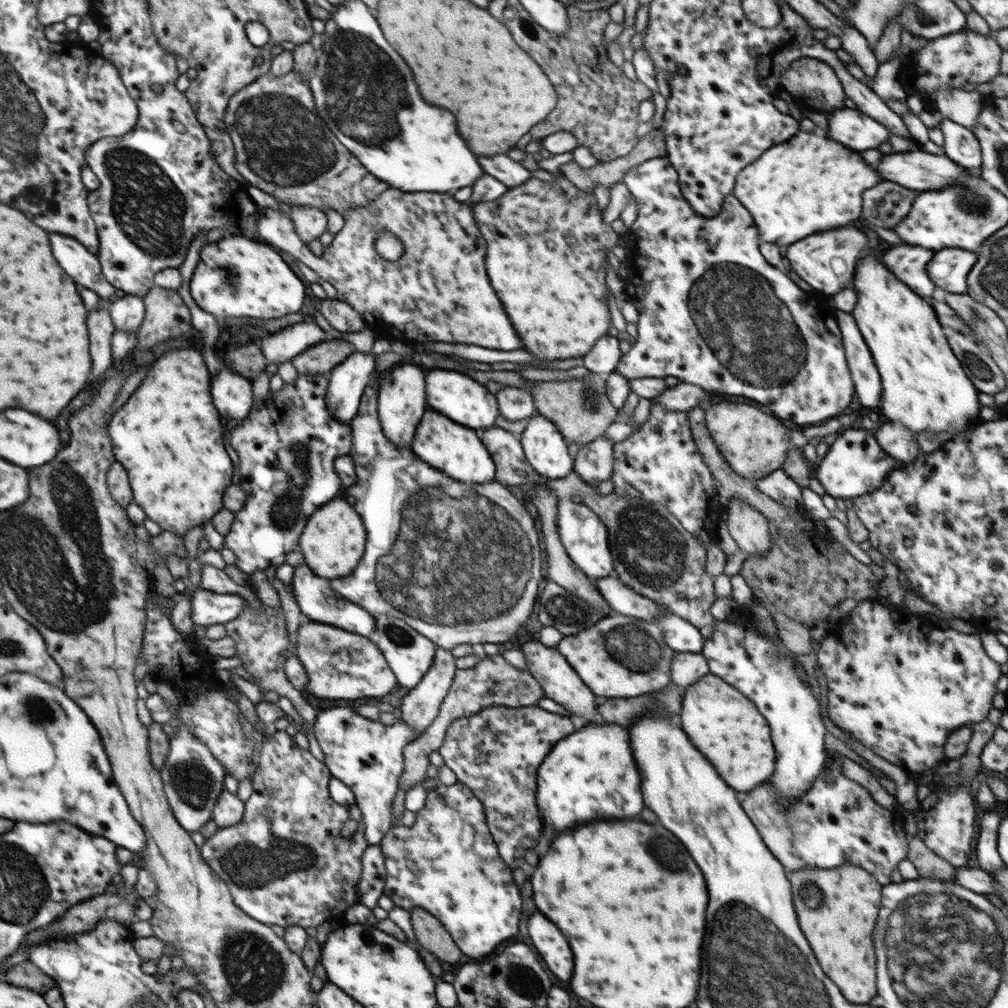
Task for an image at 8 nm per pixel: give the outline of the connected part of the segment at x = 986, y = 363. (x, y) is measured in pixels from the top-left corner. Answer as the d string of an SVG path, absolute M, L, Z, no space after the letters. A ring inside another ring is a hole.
M960 331L948 337L947 341L976 390L993 396L1006 390L1004 373L980 344Z

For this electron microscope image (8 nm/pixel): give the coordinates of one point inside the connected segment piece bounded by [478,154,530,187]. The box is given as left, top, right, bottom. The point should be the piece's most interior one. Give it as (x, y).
(502, 168)

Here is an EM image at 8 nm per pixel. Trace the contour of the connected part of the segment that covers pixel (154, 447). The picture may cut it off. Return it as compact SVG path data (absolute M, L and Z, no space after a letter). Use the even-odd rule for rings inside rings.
M176 350L162 354L148 370L140 388L130 396L122 410L112 416L110 434L114 434L114 442L118 442L118 462L128 472L134 500L152 522L160 525L162 531L170 531L184 538L194 527L204 524L218 510L222 510L222 492L232 484L234 466L222 442L224 428L218 410L212 404L212 380L202 354L194 354L194 350Z

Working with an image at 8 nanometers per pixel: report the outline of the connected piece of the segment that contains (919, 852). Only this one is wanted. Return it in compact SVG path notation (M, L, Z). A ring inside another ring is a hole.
M917 835L910 839L907 859L918 869L920 877L938 881L954 880L958 868L950 865L947 860L934 854Z

